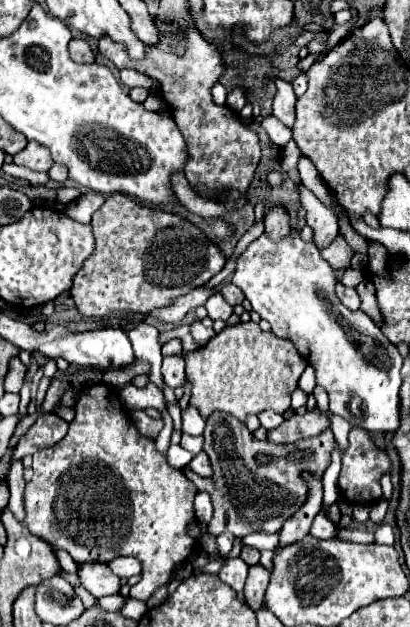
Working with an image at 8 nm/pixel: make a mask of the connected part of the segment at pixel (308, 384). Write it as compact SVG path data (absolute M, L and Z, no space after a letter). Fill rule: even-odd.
M308 364L308 366L306 366L306 370L304 370L304 372L302 372L302 376L300 376L300 388L302 388L306 394L312 394L314 386L316 386L314 368Z

